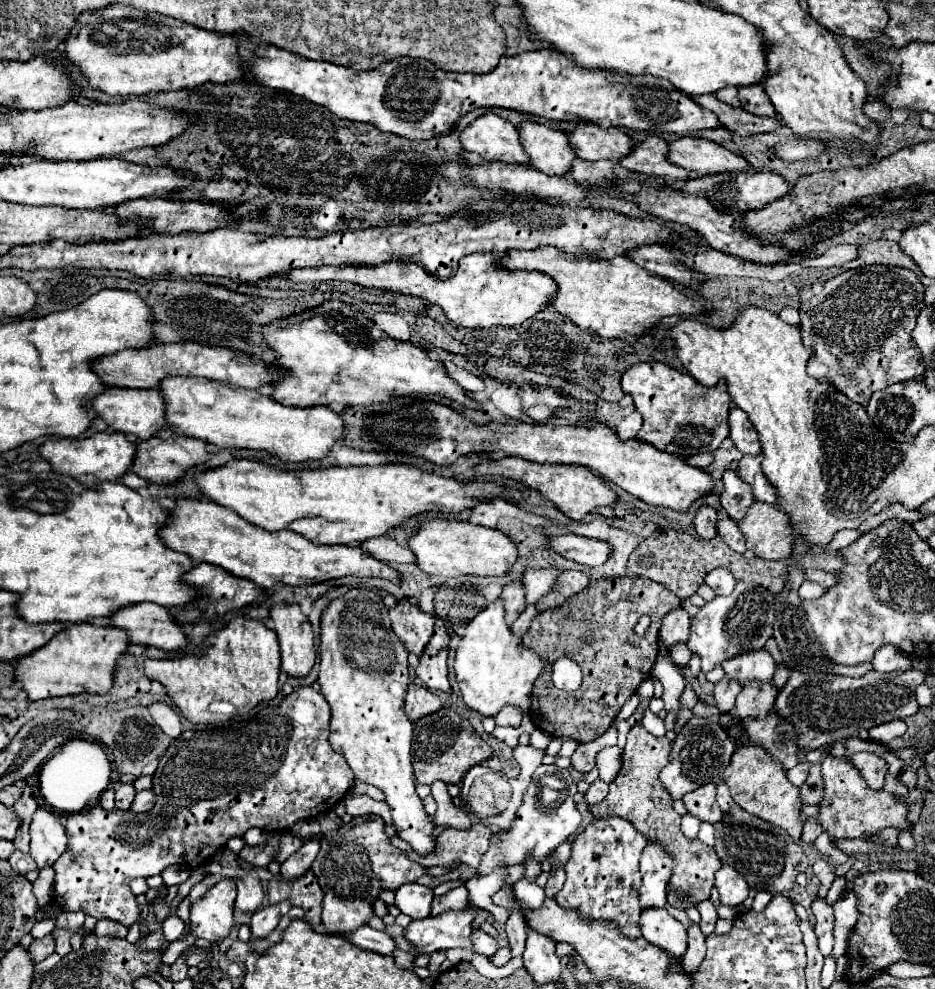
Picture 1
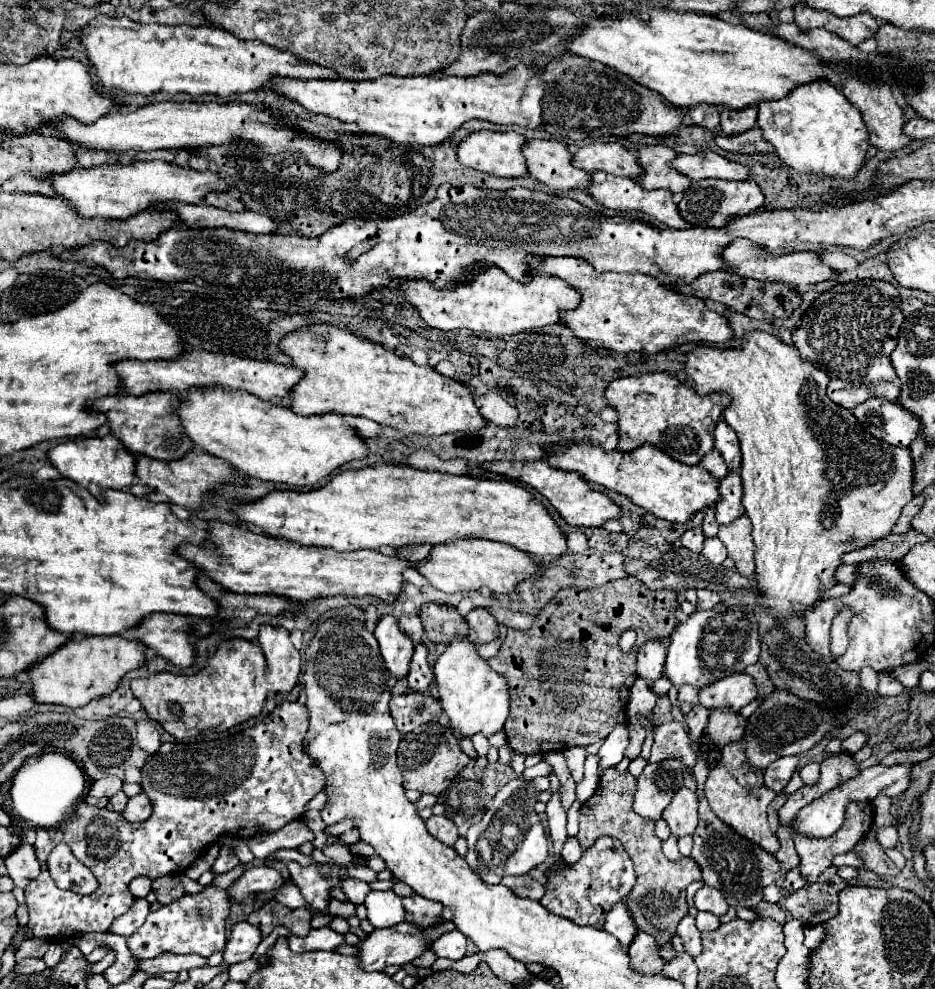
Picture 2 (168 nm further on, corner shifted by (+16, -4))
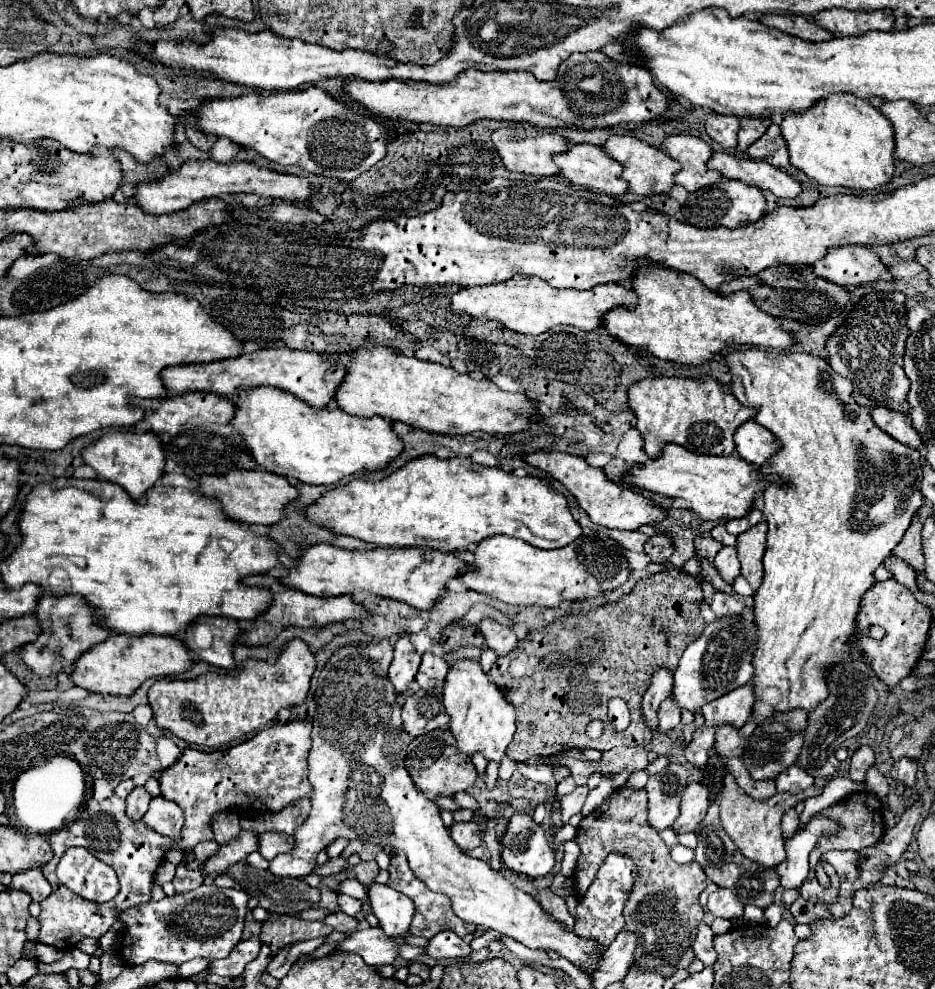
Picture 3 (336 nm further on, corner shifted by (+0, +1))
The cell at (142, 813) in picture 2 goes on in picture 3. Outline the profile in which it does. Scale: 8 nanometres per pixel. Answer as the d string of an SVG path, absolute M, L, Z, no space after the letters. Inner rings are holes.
M156 796L150 802L148 812L144 814L144 824L150 826L152 830L156 830L162 836L170 836L170 838L180 838L180 828L184 824L184 814L180 810L180 806L176 806L174 802L166 800L164 796Z

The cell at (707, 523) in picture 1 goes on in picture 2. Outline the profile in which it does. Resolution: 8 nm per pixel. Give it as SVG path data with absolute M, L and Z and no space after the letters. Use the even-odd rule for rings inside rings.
M700 527L688 529L688 531L680 537L680 543L682 543L686 549L690 549L692 553L700 553L702 547L704 547L704 533L702 533L702 529L700 529Z

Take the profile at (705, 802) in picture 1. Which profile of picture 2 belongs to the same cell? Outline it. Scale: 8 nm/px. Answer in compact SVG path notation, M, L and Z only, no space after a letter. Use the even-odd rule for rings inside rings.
M680 787L676 791L672 803L664 809L664 821L668 823L672 835L676 835L676 837L692 835L692 831L696 829L696 823L698 823L696 807L698 807L696 793L686 787Z

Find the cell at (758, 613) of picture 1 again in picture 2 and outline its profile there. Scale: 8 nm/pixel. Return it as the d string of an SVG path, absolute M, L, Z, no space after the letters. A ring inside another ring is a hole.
M720 603L708 611L696 611L682 621L670 635L664 673L676 689L692 685L702 689L728 675L742 673L748 665L758 663L760 635L754 607L742 603Z

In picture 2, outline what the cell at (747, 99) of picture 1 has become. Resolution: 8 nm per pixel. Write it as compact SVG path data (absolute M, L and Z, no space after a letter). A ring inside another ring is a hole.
M756 107L744 111L722 111L722 131L724 135L738 135L756 127Z

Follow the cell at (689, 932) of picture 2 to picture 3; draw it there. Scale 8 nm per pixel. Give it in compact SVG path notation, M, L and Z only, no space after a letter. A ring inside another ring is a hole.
M702 922L698 926L698 936L696 936L696 942L694 942L694 954L696 958L700 958L704 962L704 966L712 966L716 962L716 950L714 950L714 932L712 928Z

